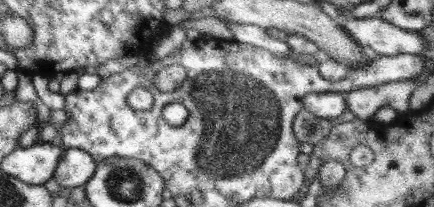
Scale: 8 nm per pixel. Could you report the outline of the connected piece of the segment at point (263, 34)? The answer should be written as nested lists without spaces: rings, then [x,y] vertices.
[[[229,23],[228,28],[233,33],[236,42],[262,47],[279,57],[291,57],[292,49],[289,45],[279,39],[271,38],[265,28],[239,23]]]

